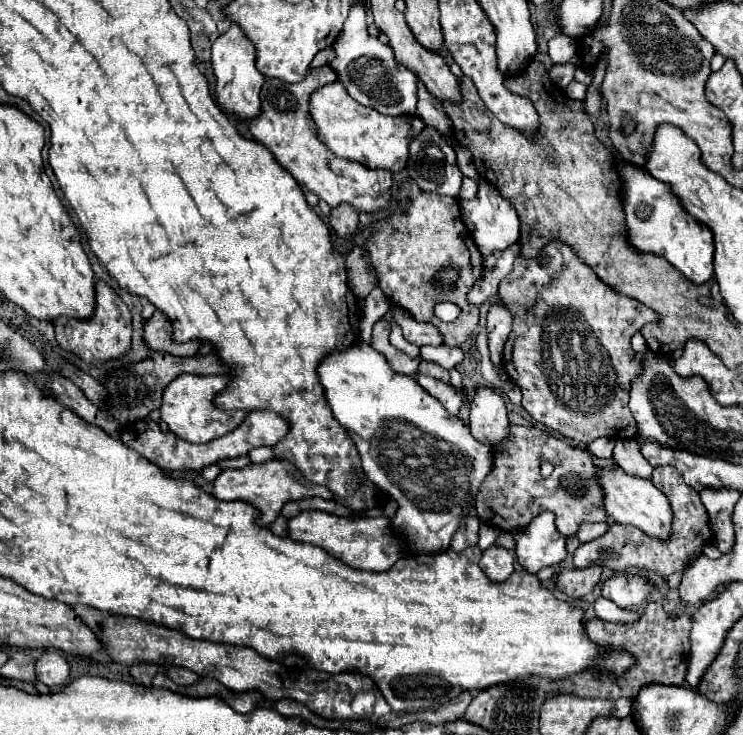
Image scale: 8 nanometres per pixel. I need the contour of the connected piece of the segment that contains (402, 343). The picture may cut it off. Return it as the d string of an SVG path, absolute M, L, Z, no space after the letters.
M392 322L389 339L392 345L394 345L397 349L406 353L407 355L411 355L411 357L419 356L419 347L405 340L401 328L395 322Z

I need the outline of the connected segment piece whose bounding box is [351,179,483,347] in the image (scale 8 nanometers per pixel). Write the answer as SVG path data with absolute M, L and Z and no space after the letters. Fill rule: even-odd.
M409 179L399 185L395 211L387 219L371 223L359 233L355 233L351 243L369 251L371 265L379 279L377 285L391 303L407 309L415 321L435 325L443 335L443 345L457 347L475 331L479 321L479 309L467 303L467 293L483 273L483 257L461 221L459 201L455 197L421 191L415 181ZM447 263L459 267L459 281L453 291L441 291L433 285L435 275ZM439 301L459 303L463 307L463 317L457 317L453 323L439 321L433 315L433 307Z

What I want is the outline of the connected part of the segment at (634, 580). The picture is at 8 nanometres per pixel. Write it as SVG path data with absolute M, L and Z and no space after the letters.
M619 573L601 585L601 595L611 599L621 609L637 609L647 601L647 597L653 591L655 591L655 585L651 585L641 575Z

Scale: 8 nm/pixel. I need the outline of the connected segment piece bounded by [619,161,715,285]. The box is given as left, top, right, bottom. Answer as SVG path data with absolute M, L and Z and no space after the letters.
M619 163L619 175L623 179L623 213L627 225L627 243L637 253L653 253L665 257L677 267L689 281L701 285L713 277L713 237L711 229L687 215L667 183L651 177L643 167L631 163Z

